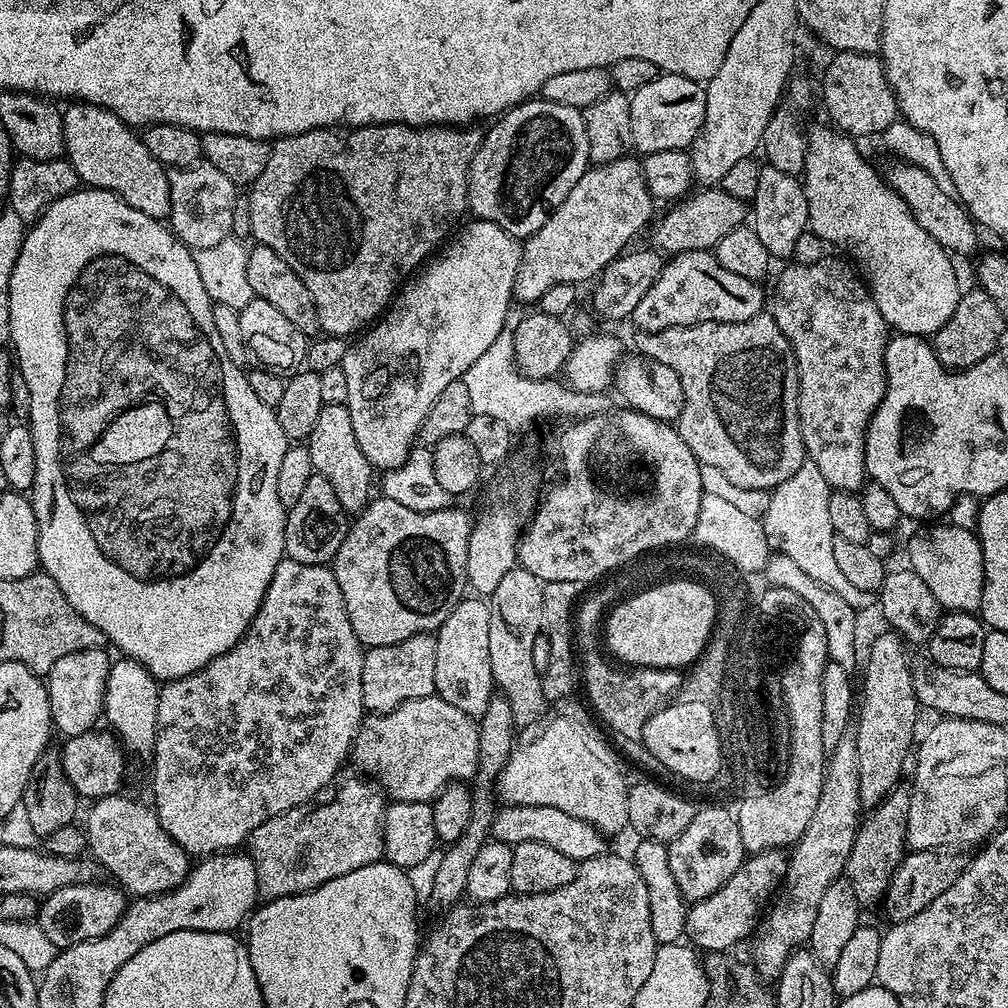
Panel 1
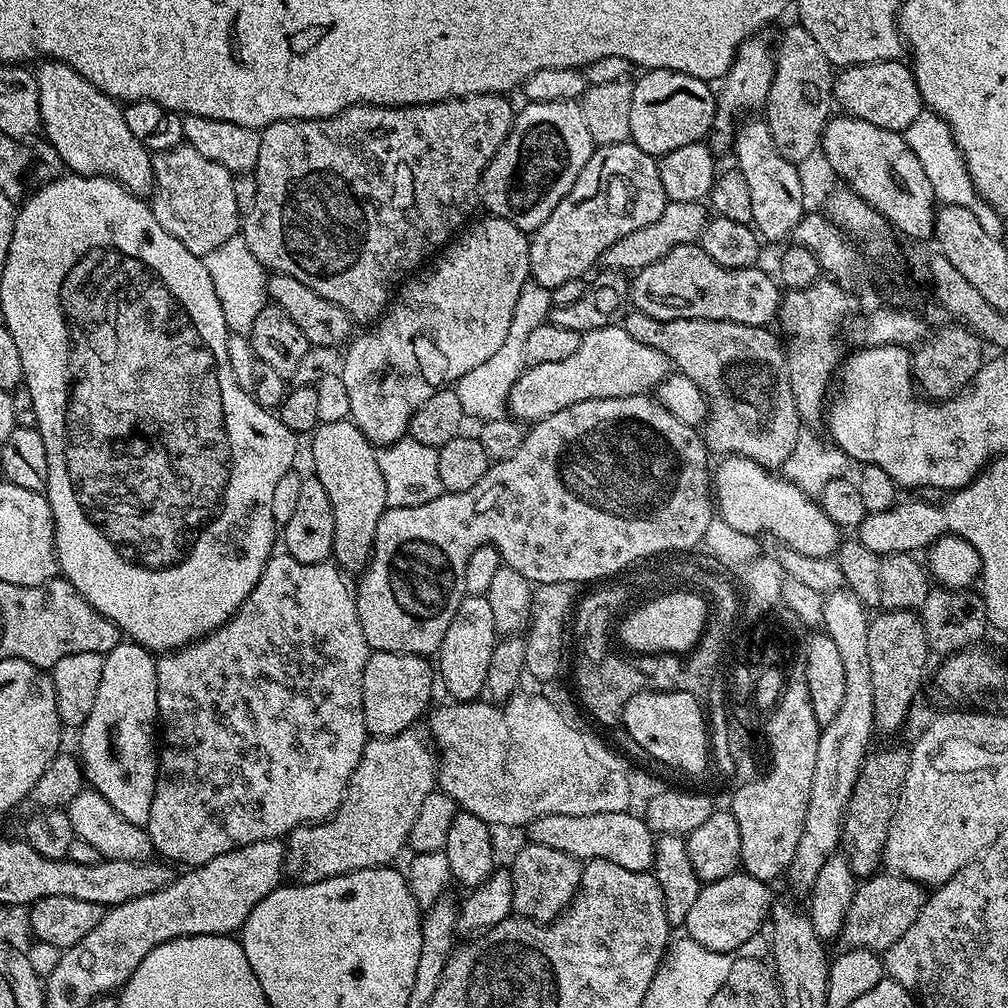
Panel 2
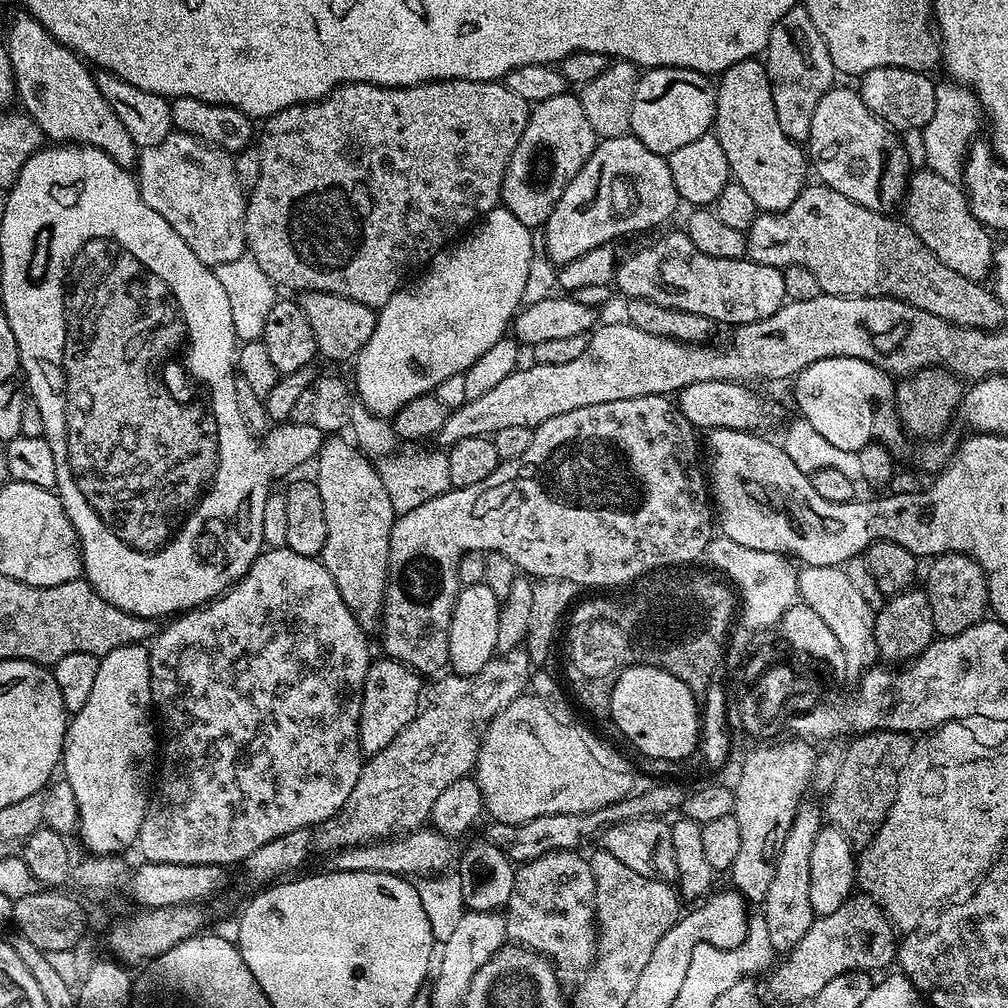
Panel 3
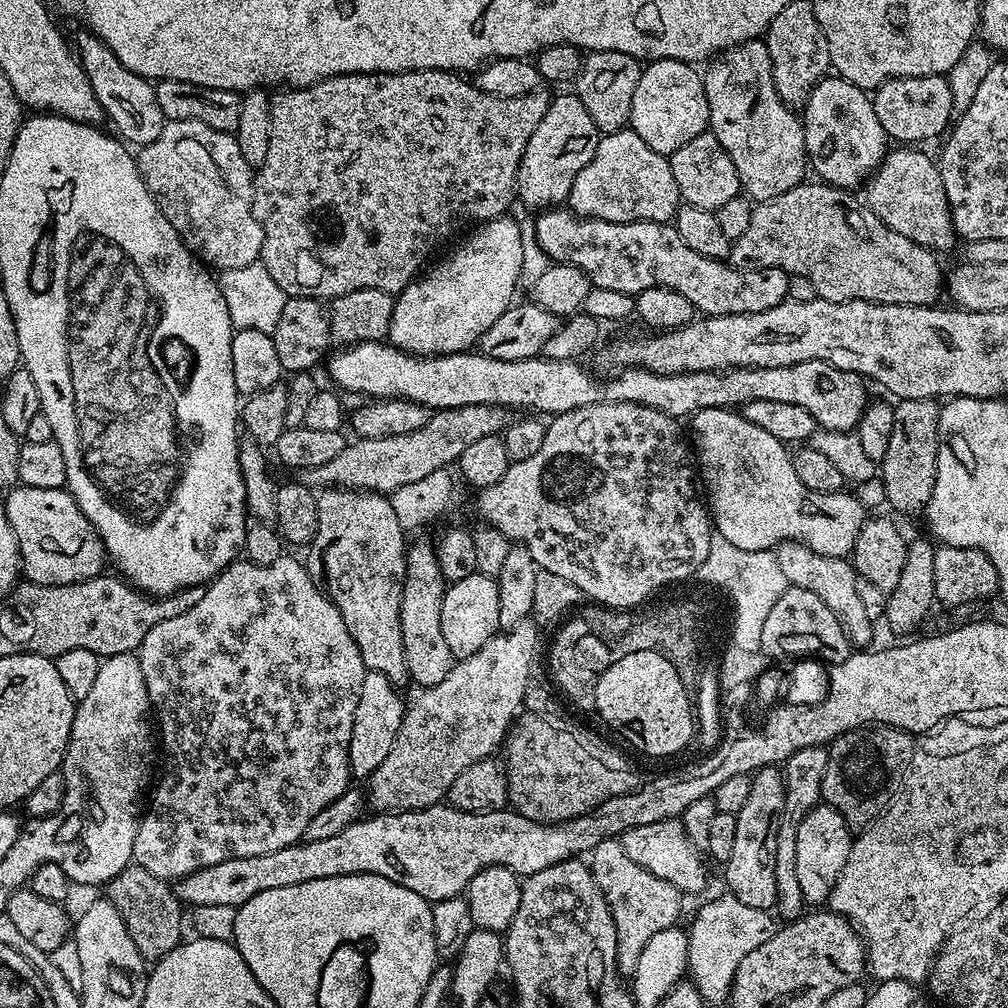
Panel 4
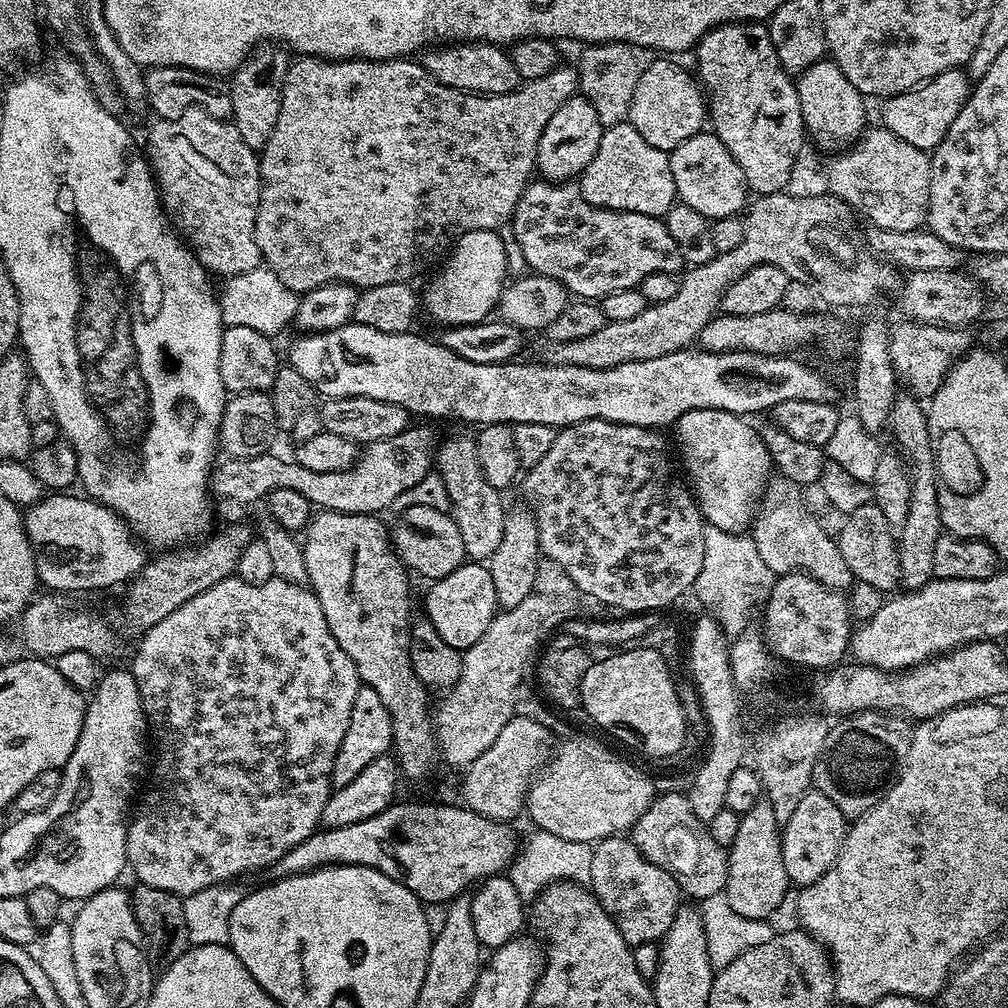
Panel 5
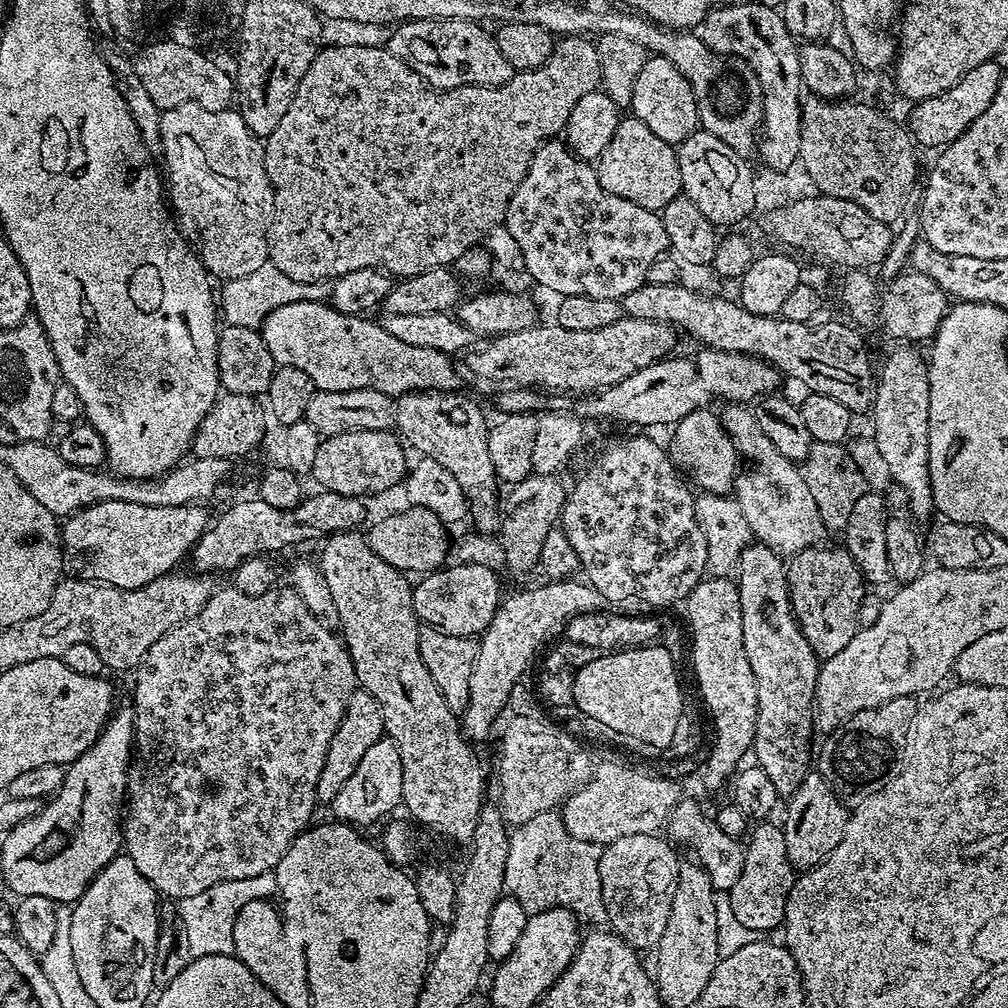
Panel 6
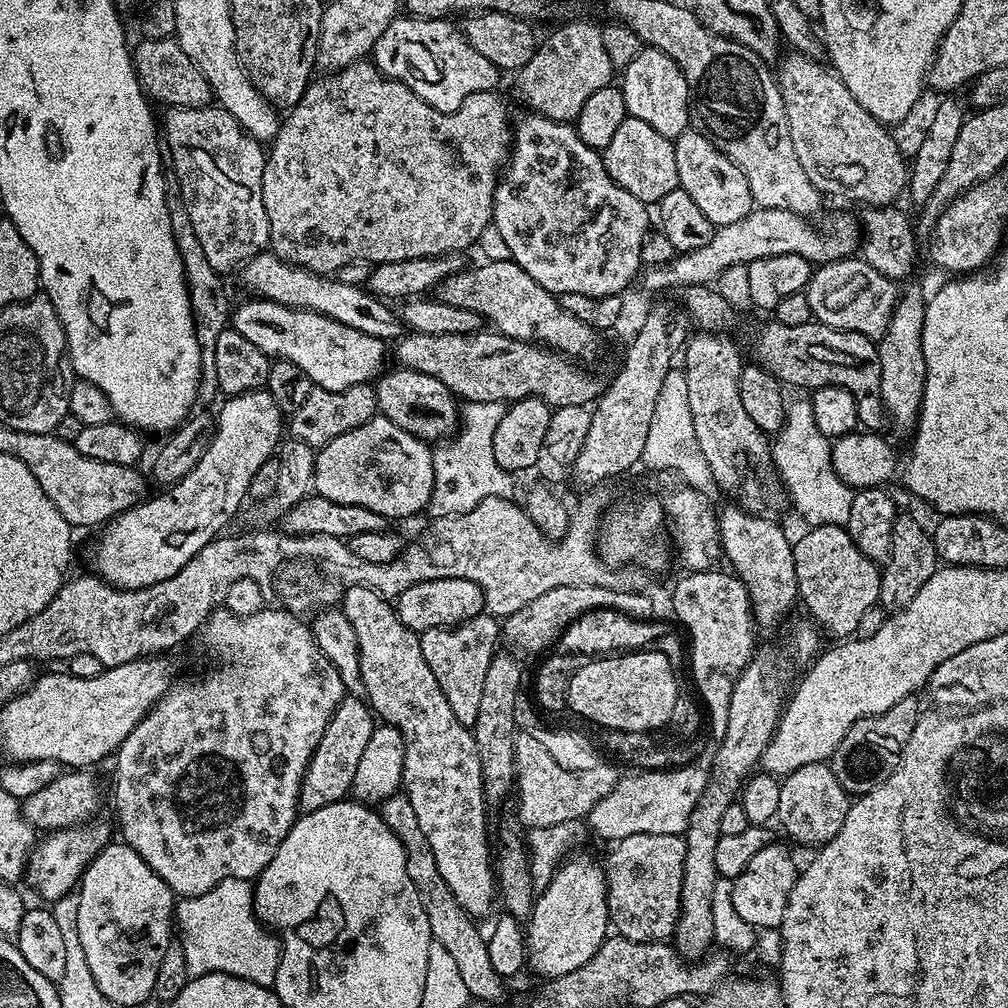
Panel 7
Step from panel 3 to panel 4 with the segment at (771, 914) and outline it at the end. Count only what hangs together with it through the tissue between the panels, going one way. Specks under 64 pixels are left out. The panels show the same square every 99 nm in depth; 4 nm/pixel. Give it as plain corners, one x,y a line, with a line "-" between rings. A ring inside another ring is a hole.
803,748
798,750
782,765
784,777
784,801
782,802
782,814
778,821
778,838
776,839
776,853
774,854
774,886
776,887
775,911
780,911
779,919
784,922
799,920
805,911
806,905
802,898
802,886
798,886
797,873
797,848
798,826
806,814
810,814
822,797
822,774
826,774
826,762
828,761
828,749

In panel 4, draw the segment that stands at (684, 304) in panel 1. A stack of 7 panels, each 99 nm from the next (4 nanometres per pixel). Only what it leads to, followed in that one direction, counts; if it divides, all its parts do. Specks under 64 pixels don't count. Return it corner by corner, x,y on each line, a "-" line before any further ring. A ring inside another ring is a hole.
553,206
535,217
538,246
549,261
573,264
586,275
593,288
622,290
636,297
642,290
669,288
690,298
697,313
705,316
758,314
788,299
788,273
781,268
757,268
741,271
731,263
702,258
678,238
671,224
626,222
611,224
573,214
567,207
-
745,274
745,276
743,276

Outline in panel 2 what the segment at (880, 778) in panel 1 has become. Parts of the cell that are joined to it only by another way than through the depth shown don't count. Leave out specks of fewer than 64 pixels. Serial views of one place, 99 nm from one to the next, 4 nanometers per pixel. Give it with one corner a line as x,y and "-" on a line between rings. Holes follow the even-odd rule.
884,610
876,615
869,619
866,634
874,685
874,728
877,733
896,732
907,722
908,711
924,684
930,649
926,642
924,624
915,611

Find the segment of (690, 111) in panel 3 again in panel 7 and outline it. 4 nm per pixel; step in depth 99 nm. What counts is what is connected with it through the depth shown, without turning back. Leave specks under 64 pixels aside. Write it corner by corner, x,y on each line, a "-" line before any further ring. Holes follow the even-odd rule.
641,47
639,54
622,70
624,84
622,91
626,110
629,116
642,118
649,126
654,126
658,134
662,134
667,140
675,141
676,137
689,131
688,118
688,87
682,70
662,50

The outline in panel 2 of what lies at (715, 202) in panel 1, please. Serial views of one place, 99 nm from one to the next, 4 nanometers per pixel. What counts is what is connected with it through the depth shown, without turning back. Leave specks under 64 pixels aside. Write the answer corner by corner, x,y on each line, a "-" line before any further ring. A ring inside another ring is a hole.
669,200
662,210
662,214
658,214
658,218
654,218
654,222
650,222
650,226
630,230
630,234
626,234
626,238
618,238
618,242
614,242
614,246
610,246
604,251
603,267
613,272
635,274
641,268
658,262
658,258
670,254
670,250
674,250
674,246
697,243
702,230
708,225
709,219
709,209
701,201
678,202
677,200

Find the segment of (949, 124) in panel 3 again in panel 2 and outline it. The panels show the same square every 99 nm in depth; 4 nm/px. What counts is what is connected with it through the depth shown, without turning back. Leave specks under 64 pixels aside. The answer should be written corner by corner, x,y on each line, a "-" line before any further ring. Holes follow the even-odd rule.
921,110
918,118
910,122
910,126
902,133
906,146
914,150
914,155
918,157
918,162
922,170
926,170
926,178
930,178
930,186
934,186
934,194
941,205
960,206
974,214
978,222
982,222
982,230
990,234
990,238
1004,240
1005,217
998,215
989,204
984,203
976,192
976,187
972,181
972,175
968,172
966,162
958,150
958,146
952,137
950,126
936,112

